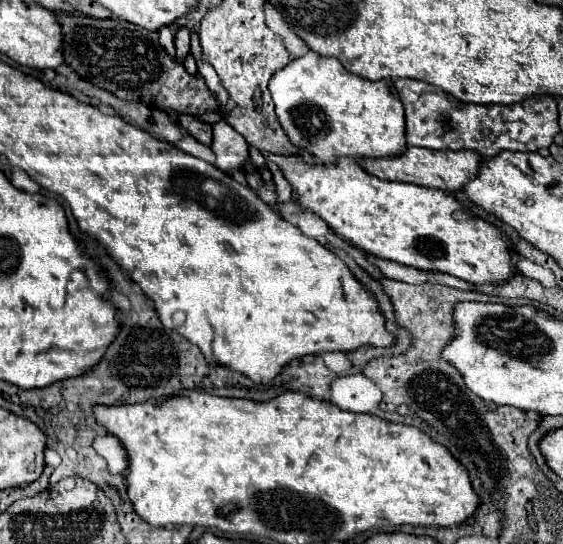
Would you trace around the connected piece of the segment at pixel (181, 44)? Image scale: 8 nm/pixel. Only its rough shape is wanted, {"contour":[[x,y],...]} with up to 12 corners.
{"contour":[[176,29],[176,61],[184,61],[190,51],[190,31]]}

